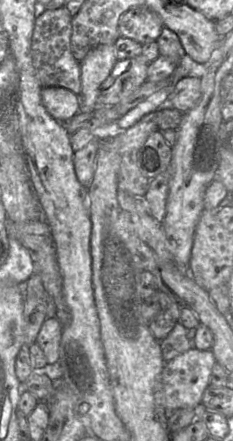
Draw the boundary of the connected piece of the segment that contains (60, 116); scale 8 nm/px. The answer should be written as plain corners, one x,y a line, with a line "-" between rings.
44,87
41,100
46,111
61,123
68,122
80,111
80,96
62,87

